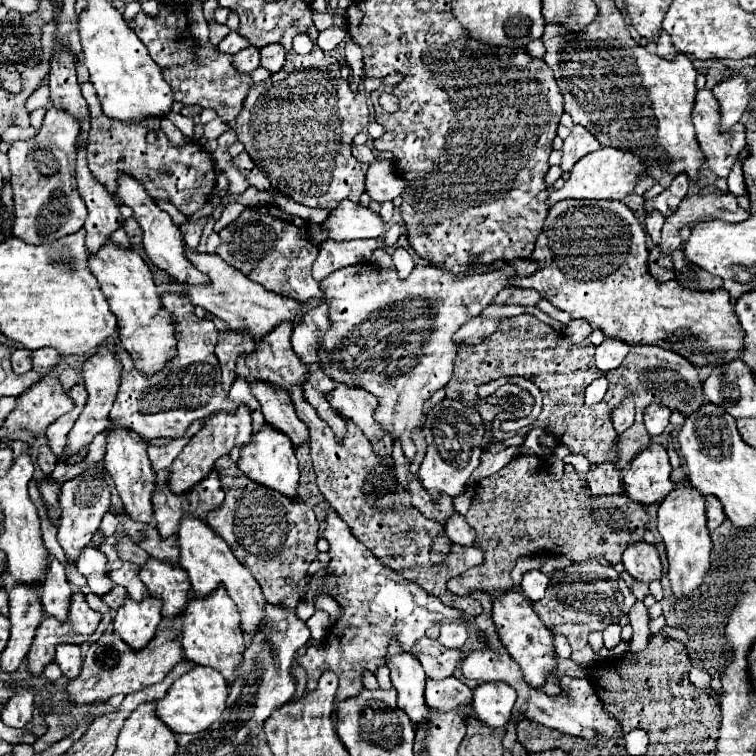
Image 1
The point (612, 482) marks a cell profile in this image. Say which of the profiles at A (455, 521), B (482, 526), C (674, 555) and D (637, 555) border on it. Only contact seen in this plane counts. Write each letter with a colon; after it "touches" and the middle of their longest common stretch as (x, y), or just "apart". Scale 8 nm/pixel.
A: apart
B: touches (601, 495)
C: apart
D: apart

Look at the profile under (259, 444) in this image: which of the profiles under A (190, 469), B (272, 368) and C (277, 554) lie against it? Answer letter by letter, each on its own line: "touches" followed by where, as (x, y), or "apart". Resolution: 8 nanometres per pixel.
A: touches (249, 441)
B: apart
C: touches (263, 483)

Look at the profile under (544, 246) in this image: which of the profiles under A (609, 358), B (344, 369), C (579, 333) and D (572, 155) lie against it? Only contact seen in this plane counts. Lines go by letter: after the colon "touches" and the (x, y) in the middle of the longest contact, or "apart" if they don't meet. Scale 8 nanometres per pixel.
A: touches (620, 339)
B: touches (528, 275)
C: touches (586, 321)
D: apart

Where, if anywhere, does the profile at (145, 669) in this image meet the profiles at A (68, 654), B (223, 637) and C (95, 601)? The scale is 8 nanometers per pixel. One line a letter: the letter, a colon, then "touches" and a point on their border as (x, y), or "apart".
A: touches (81, 667)
B: touches (181, 646)
C: apart

